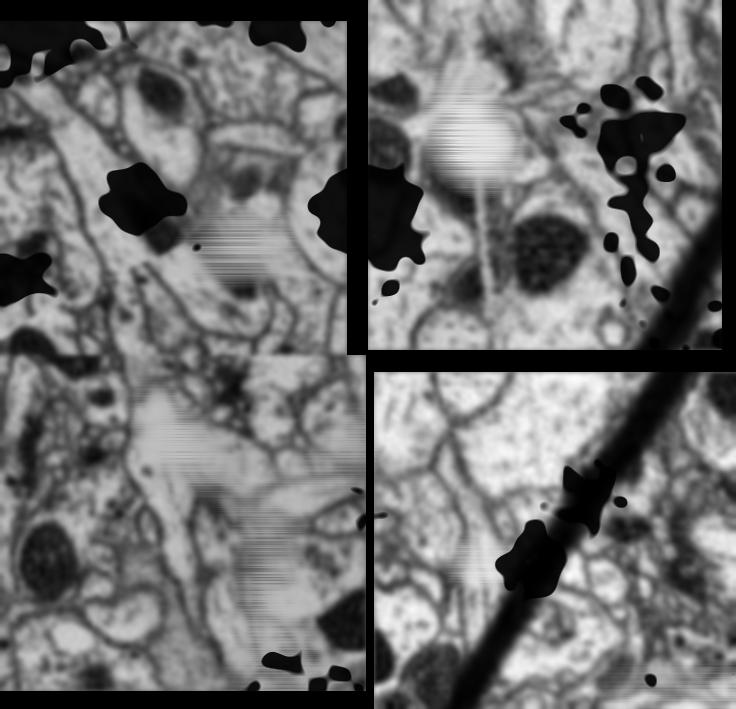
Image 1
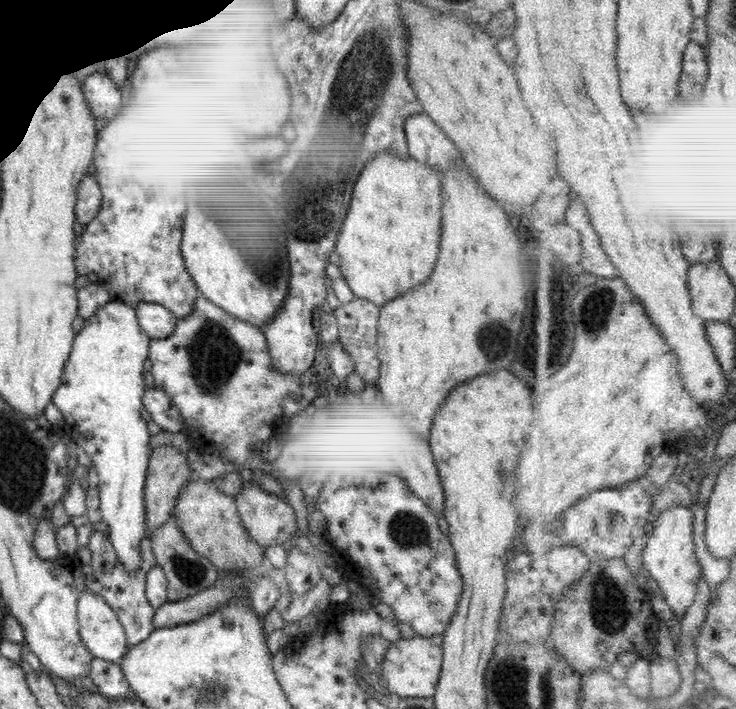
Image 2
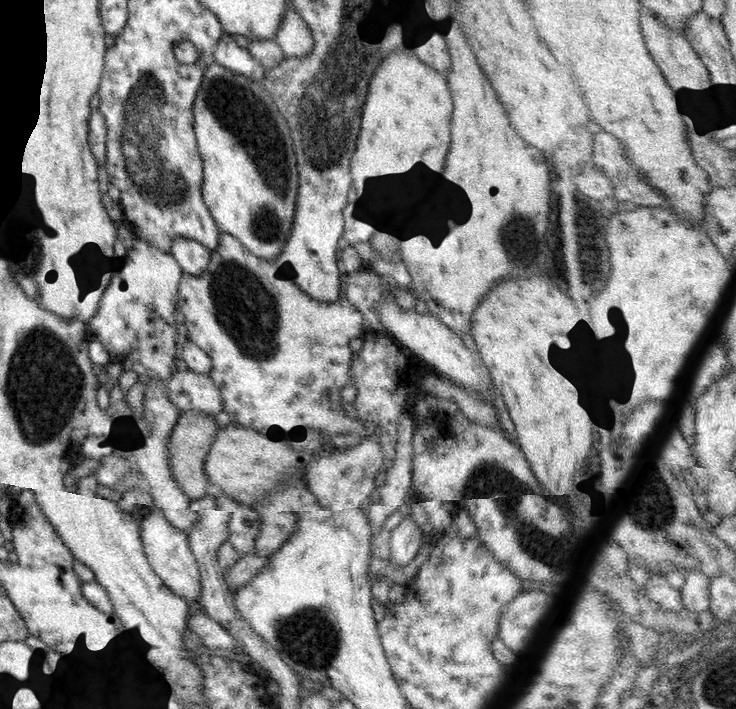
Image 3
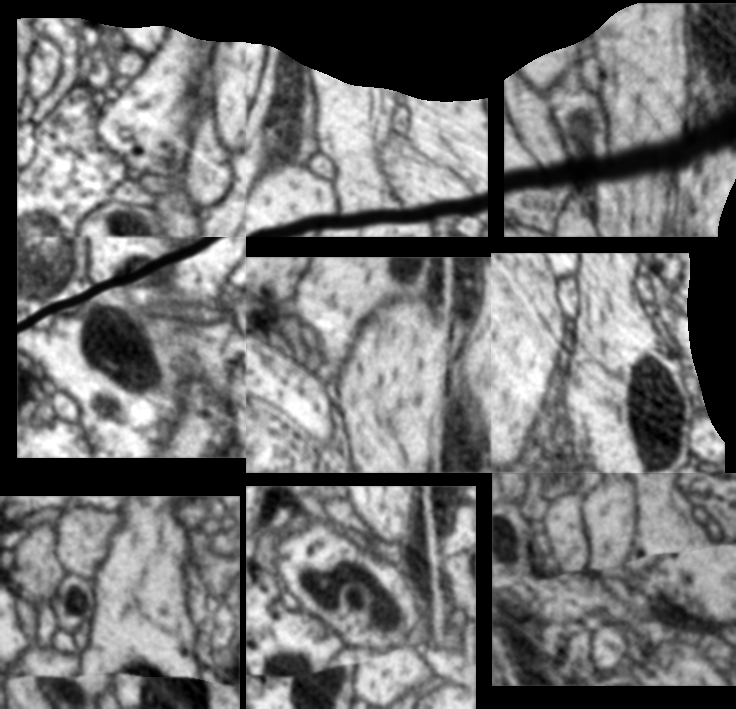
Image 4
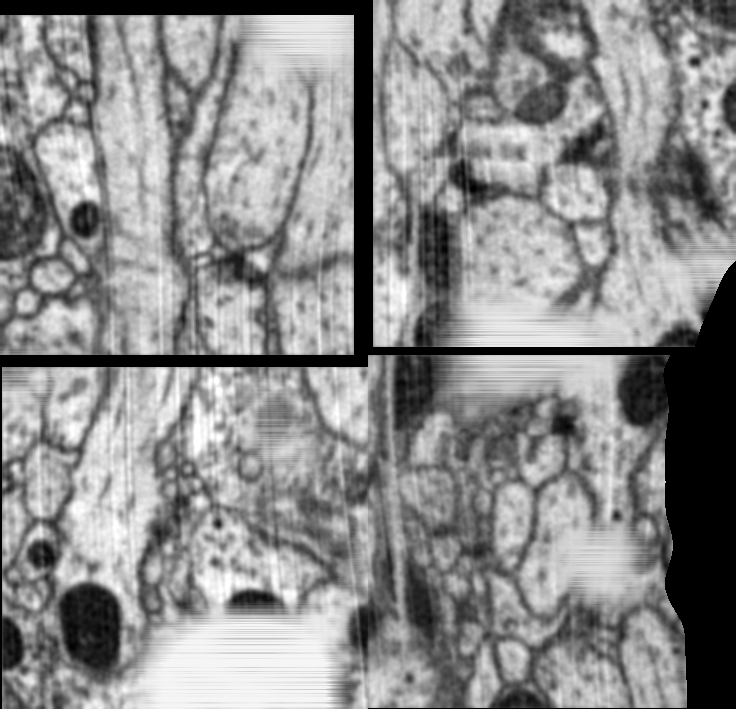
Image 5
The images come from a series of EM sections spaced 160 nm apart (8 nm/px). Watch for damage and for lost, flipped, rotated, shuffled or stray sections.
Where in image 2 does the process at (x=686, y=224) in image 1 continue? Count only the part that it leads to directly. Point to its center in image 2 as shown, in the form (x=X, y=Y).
(x=715, y=294)

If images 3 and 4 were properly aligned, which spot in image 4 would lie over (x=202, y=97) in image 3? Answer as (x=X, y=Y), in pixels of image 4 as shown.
(x=92, y=222)

